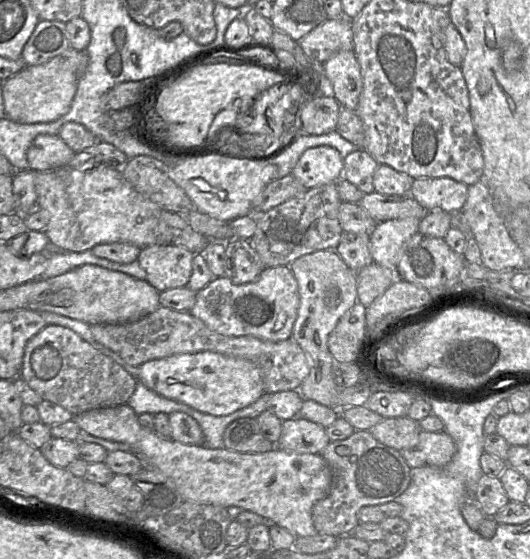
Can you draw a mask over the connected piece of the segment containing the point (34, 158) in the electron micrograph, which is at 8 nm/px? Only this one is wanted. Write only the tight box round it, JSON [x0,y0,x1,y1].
[27,134,76,172]

